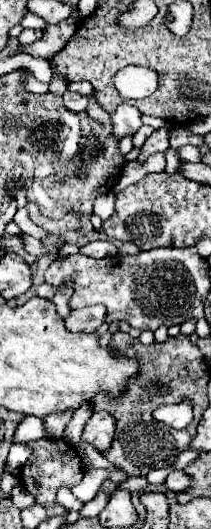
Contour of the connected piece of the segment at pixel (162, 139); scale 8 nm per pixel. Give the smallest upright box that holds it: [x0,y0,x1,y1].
[138,126,170,164]

